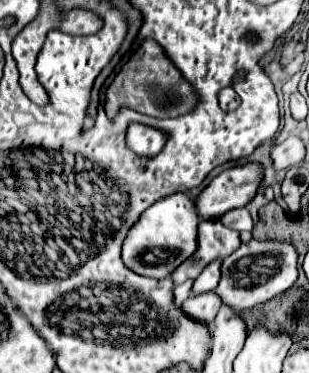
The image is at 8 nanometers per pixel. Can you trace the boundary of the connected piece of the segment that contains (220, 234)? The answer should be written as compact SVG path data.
M205 220L199 222L199 236L197 236L197 250L191 258L187 258L183 264L179 264L171 280L173 284L183 284L185 280L193 280L201 274L201 270L215 262L223 260L229 254L233 254L239 248L239 232L225 228L219 220Z

